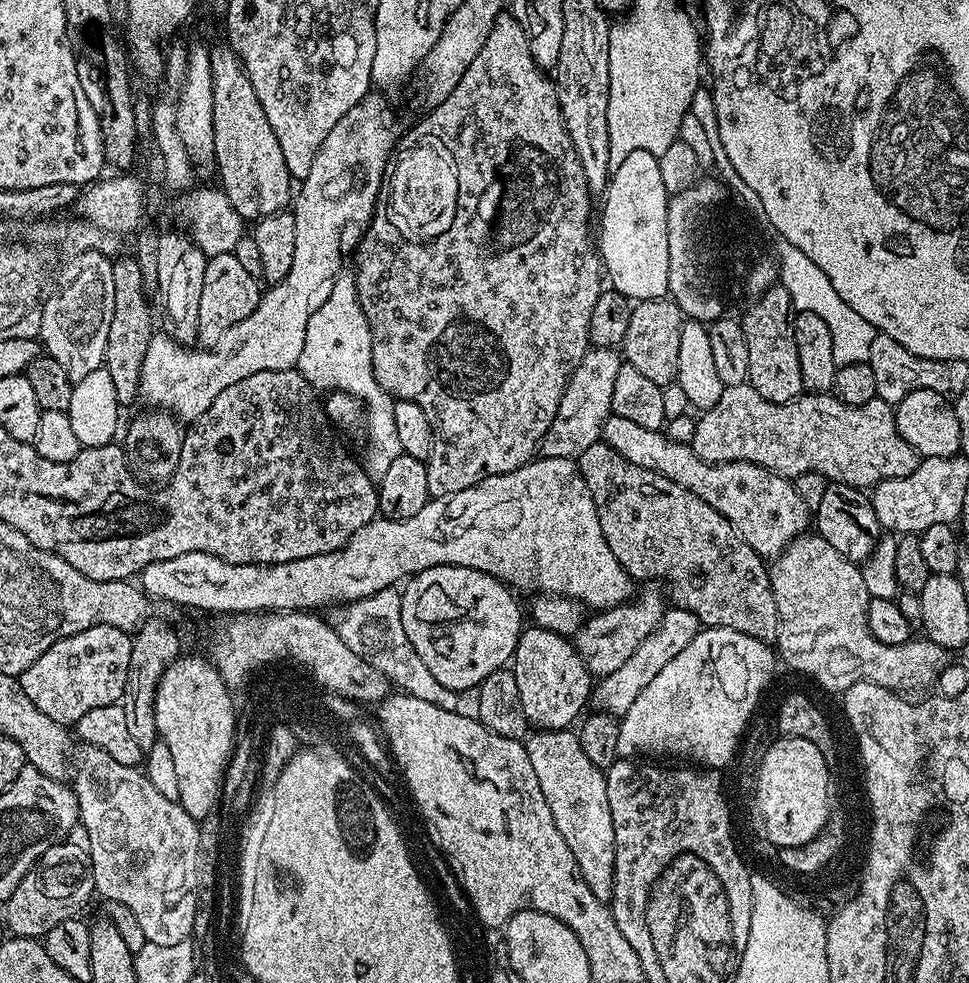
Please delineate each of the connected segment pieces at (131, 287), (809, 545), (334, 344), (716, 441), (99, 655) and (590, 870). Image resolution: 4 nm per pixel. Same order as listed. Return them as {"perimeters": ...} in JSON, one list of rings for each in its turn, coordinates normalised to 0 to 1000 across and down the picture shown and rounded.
{"perimeters":[[[[136,258],[119,261],[116,264],[118,275],[118,323],[114,323],[114,344],[109,348],[109,360],[106,373],[111,375],[118,388],[118,399],[122,401],[122,409],[132,413],[144,400],[144,381],[147,367],[151,364],[151,352],[155,352],[155,344],[159,340],[157,334],[157,313],[155,303],[148,295],[146,276]]],[[[845,543],[822,545],[814,551],[808,562],[796,571],[793,587],[803,616],[803,641],[799,655],[804,670],[814,681],[817,679],[819,683],[843,692],[848,699],[863,706],[870,706],[877,698],[891,692],[917,700],[926,706],[941,706],[937,704],[958,700],[966,691],[971,691],[976,679],[976,663],[963,651],[942,649],[934,655],[914,657],[898,645],[898,637],[894,633],[898,607],[894,592],[890,592],[888,575],[869,568],[869,564],[865,564],[865,560],[861,560],[861,555],[857,555],[857,551],[849,549]]],[[[366,280],[348,281],[345,295],[341,295],[341,303],[336,303],[336,307],[332,307],[332,311],[328,311],[324,319],[318,322],[316,348],[312,348],[312,360],[308,364],[305,374],[317,387],[321,387],[327,396],[360,399],[372,408],[378,431],[380,427],[380,468],[377,467],[375,473],[380,479],[380,485],[386,490],[391,490],[394,482],[398,482],[399,476],[402,475],[402,470],[407,470],[407,466],[411,466],[415,461],[411,450],[411,437],[407,434],[407,404],[400,400],[399,395],[390,393],[390,385],[386,385],[384,332],[380,329],[378,319],[369,307]]],[[[771,389],[747,394],[745,405],[741,405],[737,413],[721,420],[713,454],[720,466],[734,472],[765,468],[795,476],[803,483],[814,486],[843,480],[857,490],[876,492],[889,498],[899,498],[918,486],[935,486],[935,482],[942,480],[951,467],[941,457],[939,450],[935,450],[935,446],[927,442],[922,412],[915,411],[913,407],[905,405],[890,413],[877,413],[853,399],[839,399],[827,401],[822,407],[804,411],[786,405],[786,401],[782,401],[782,397]]],[[[93,637],[75,647],[64,649],[37,670],[19,691],[27,710],[56,734],[77,739],[92,722],[114,718],[127,709],[134,682],[136,647],[118,637]]],[[[577,741],[576,743],[553,743],[544,750],[543,760],[547,767],[547,776],[551,778],[551,788],[559,800],[559,808],[563,808],[563,820],[568,820],[568,828],[572,828],[572,840],[584,852],[584,861],[588,861],[588,869],[592,869],[592,877],[596,877],[596,885],[613,905],[617,915],[631,917],[634,901],[634,881],[636,873],[636,854],[634,852],[634,832],[630,824],[630,815],[625,812],[624,782],[613,779],[609,771],[605,771],[605,763],[601,763],[601,755],[593,744]]]]}

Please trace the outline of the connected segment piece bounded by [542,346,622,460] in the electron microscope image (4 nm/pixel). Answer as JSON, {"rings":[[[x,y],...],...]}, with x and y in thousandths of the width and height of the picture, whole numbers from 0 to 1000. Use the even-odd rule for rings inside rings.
{"rings":[[[608,353],[599,371],[590,377],[576,413],[576,421],[572,421],[568,437],[563,437],[559,449],[561,464],[594,468],[620,447],[623,430],[633,422],[634,388],[638,385],[641,369],[642,362],[636,354]]]}

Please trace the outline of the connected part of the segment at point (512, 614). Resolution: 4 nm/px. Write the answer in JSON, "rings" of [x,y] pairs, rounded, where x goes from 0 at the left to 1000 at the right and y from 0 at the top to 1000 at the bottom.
{"rings":[[[457,574],[456,576],[448,576],[441,578],[434,582],[430,582],[416,595],[414,608],[414,625],[415,638],[418,642],[419,649],[423,653],[423,657],[431,665],[431,669],[440,675],[440,680],[458,699],[464,699],[472,706],[479,706],[482,700],[490,701],[503,688],[510,686],[510,682],[521,679],[527,672],[530,661],[535,657],[535,649],[539,642],[539,634],[537,635],[537,619],[533,615],[529,599],[521,594],[518,590],[512,590],[506,584],[494,582],[488,578],[478,578],[477,576],[469,576],[467,574]]]}

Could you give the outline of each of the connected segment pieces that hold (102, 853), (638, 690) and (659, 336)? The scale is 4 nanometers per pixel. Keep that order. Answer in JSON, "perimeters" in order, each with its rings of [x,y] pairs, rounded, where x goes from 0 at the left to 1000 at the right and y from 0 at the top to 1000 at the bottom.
{"perimeters":[[[[84,756],[76,765],[76,813],[83,817],[83,838],[93,852],[93,873],[97,881],[99,907],[107,916],[126,918],[142,934],[147,950],[155,959],[180,962],[195,955],[201,942],[203,908],[206,898],[206,838],[186,817],[163,806],[162,801],[143,780],[118,775],[109,763]]],[[[697,616],[690,617],[686,622],[683,633],[665,650],[663,657],[658,657],[657,661],[654,661],[654,665],[646,671],[646,674],[638,678],[633,686],[622,689],[614,697],[613,714],[616,715],[615,718],[628,727],[644,727],[646,722],[650,722],[653,718],[658,707],[663,706],[663,702],[667,702],[667,698],[671,698],[671,693],[698,666],[704,661],[708,661],[708,657],[712,657],[714,650],[722,644],[723,638],[722,631],[716,625],[712,625],[712,621]]],[[[692,303],[659,306],[650,319],[650,333],[646,336],[642,351],[643,365],[680,395],[696,391],[700,380],[700,360],[704,356],[704,332],[707,325],[706,318]]]]}

